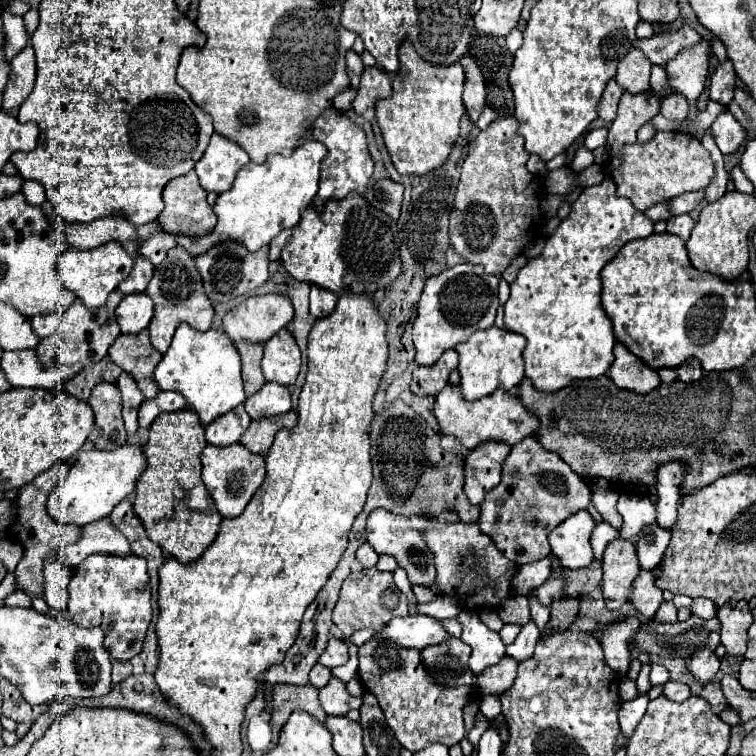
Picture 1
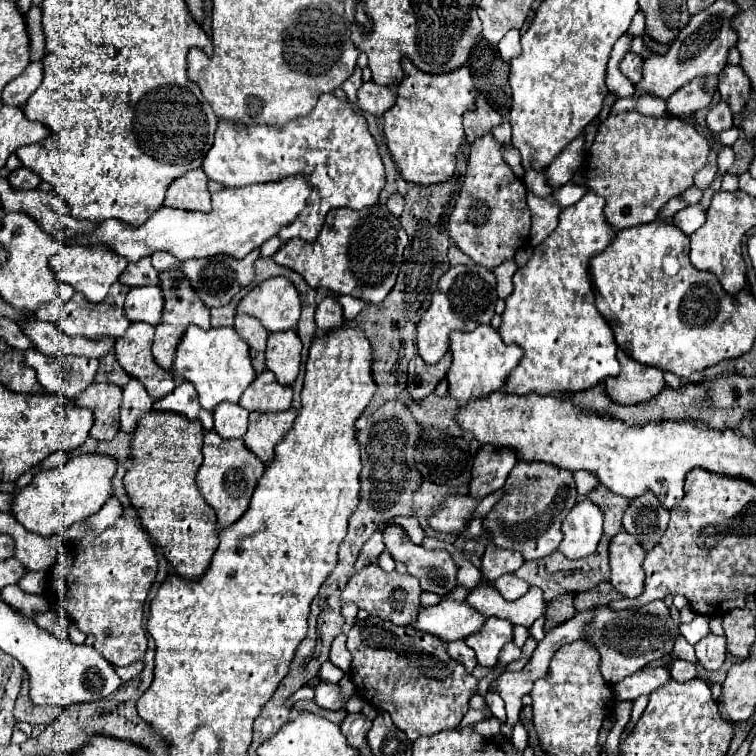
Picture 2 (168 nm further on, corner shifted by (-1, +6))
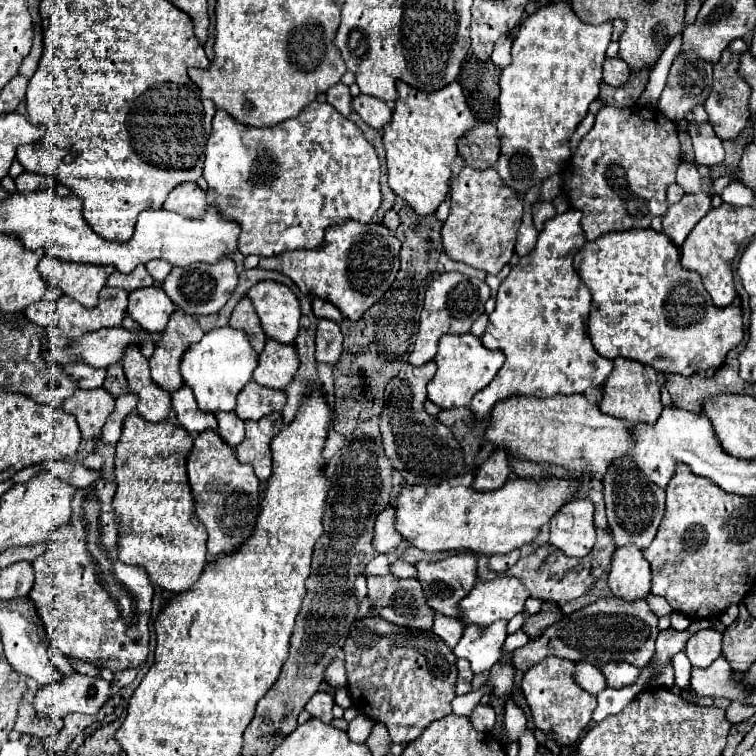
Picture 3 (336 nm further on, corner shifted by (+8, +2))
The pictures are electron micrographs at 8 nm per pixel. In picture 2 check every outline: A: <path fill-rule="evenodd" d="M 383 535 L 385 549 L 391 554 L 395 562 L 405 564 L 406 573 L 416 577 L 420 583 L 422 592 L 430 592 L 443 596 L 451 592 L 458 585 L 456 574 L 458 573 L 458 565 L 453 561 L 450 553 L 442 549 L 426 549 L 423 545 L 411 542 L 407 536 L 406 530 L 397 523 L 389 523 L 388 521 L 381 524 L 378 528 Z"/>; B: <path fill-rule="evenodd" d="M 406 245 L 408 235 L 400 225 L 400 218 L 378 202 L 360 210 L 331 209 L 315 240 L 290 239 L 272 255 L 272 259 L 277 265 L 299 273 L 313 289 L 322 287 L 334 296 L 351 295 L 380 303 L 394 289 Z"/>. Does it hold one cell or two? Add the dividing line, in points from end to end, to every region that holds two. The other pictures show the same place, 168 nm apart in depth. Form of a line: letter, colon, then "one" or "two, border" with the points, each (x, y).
A: one
B: one

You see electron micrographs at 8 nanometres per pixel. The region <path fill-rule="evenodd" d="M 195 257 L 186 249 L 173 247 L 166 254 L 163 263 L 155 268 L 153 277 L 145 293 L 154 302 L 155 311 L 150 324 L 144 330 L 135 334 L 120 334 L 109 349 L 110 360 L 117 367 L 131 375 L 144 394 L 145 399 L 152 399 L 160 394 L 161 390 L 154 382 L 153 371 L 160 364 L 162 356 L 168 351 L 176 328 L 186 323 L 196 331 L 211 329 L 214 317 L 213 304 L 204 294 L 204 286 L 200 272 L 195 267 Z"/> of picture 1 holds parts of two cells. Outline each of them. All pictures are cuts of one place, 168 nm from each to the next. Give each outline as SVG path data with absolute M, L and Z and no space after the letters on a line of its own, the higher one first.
M173 247L166 254L163 263L155 268L153 277L145 293L154 302L155 311L147 329L149 330L150 344L157 353L164 355L168 351L176 328L186 323L196 331L211 329L214 317L213 304L204 294L204 286L200 272L195 267L195 257L186 249Z
M147 328L135 334L120 334L109 349L109 356L122 372L134 378L145 399L160 394L161 390L154 382L153 371L163 355L157 353L150 344Z

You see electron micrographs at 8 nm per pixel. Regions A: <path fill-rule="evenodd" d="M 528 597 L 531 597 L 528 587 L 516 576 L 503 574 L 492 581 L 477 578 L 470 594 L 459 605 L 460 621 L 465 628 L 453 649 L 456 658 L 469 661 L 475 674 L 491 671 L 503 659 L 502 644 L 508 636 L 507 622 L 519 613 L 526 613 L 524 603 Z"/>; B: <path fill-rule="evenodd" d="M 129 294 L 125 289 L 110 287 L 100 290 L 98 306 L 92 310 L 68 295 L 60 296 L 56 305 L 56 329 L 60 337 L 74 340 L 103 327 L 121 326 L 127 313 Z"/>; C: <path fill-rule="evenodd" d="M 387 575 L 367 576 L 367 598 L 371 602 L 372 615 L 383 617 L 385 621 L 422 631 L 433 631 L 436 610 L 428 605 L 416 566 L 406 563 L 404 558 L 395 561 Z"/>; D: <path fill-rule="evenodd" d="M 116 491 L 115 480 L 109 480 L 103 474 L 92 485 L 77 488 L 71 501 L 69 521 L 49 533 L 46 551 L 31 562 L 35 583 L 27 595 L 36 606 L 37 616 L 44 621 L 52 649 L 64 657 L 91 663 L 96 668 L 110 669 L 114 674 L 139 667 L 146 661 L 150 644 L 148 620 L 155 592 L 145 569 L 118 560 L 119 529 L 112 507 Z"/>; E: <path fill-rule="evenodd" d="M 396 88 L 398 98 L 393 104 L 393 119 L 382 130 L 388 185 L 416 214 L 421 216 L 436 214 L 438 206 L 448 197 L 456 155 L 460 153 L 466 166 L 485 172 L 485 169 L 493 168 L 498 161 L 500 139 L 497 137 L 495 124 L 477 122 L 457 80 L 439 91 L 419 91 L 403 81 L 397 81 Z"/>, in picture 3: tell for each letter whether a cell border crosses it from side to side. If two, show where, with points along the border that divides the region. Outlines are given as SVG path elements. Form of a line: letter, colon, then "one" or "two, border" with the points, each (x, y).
A: two, border (506, 622), (499, 619), (484, 626), (477, 624), (467, 624), (465, 626)
B: one
C: two, border (390, 572), (400, 577), (416, 579)
D: one
E: two, border (477, 122), (474, 128), (470, 129), (458, 141), (458, 153)

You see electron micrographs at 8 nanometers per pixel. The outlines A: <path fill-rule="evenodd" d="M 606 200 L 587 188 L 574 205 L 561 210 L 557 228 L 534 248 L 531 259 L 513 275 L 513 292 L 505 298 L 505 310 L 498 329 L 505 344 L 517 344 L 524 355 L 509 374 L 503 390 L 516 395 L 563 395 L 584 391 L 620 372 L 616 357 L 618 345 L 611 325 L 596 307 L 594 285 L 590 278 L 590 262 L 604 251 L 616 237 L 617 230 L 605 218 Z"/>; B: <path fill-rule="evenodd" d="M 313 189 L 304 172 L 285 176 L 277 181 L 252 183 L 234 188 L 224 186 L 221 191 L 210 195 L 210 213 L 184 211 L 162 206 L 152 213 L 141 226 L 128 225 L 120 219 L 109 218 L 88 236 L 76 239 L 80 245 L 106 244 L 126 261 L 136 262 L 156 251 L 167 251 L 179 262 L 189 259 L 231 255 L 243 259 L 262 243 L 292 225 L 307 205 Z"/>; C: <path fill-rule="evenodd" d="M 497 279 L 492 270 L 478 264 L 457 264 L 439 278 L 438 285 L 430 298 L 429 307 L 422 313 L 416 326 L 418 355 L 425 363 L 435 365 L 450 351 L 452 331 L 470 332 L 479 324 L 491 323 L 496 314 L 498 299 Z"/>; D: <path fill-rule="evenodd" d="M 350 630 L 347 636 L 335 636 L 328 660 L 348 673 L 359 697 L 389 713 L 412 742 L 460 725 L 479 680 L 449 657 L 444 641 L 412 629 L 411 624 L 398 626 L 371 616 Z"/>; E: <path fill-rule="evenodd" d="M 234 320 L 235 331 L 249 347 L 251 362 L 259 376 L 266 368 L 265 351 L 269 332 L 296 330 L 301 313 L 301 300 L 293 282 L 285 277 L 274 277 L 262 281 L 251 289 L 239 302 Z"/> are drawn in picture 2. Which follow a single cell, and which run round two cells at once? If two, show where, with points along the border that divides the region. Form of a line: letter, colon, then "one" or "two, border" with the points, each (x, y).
A: one
B: one
C: one
D: two, border (346, 636), (345, 646), (351, 656), (348, 672)
E: two, border (236, 316), (254, 316), (268, 332)

